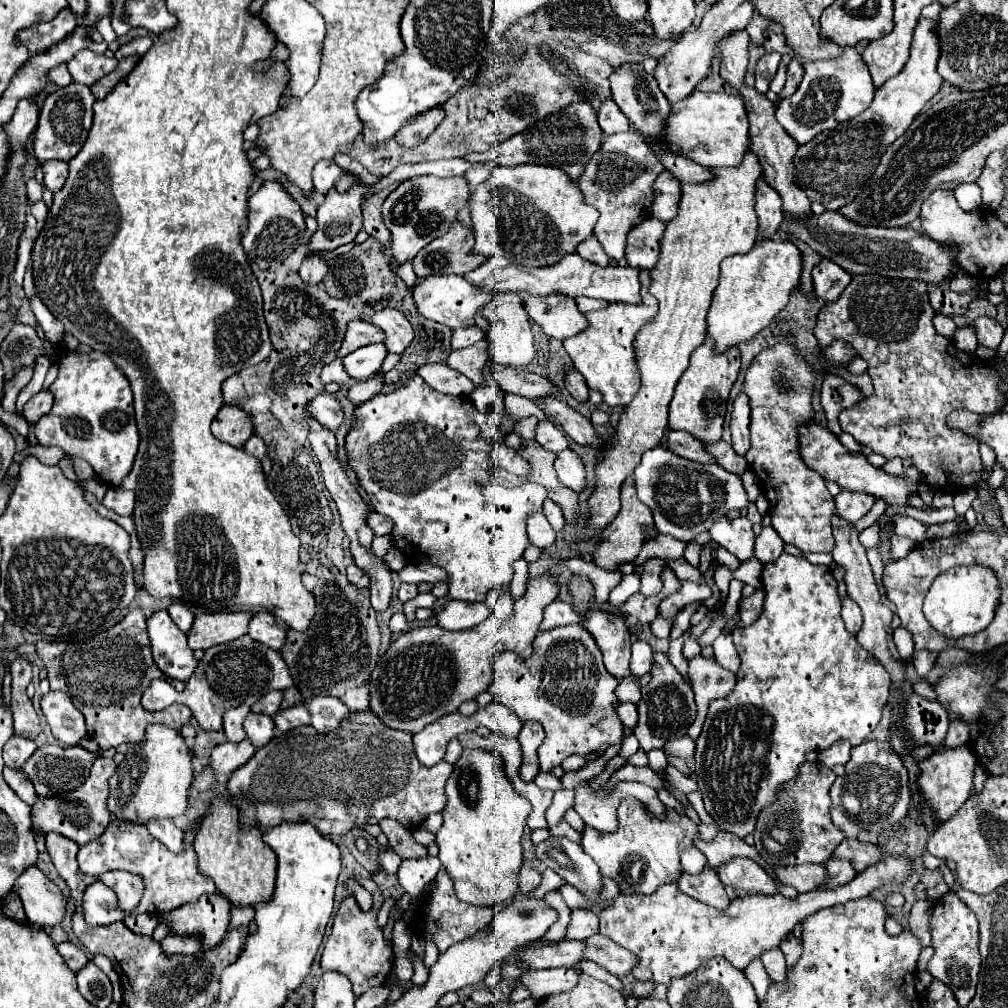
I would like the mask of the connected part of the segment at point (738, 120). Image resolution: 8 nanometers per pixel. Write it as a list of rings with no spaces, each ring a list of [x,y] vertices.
[[[692,92],[684,100],[672,104],[660,142],[666,152],[686,156],[702,166],[740,164],[750,146],[748,118],[742,98],[726,92]]]

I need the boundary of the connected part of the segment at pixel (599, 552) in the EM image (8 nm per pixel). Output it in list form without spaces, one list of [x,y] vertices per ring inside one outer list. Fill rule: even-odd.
[[[628,478],[624,484],[622,484],[622,492],[620,492],[620,502],[622,502],[622,508],[618,512],[618,516],[602,530],[600,534],[600,540],[596,544],[596,550],[592,552],[592,558],[594,558],[594,564],[604,568],[604,570],[618,570],[620,564],[626,564],[626,562],[634,562],[634,558],[638,556],[642,544],[644,544],[644,528],[652,528],[654,526],[654,520],[650,516],[650,510],[638,500],[636,492],[634,492],[634,478]]]

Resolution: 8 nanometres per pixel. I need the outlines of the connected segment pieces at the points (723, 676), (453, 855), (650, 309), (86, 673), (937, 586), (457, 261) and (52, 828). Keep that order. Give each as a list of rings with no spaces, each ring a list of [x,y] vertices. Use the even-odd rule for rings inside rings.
[[[694,656],[690,660],[688,674],[690,674],[690,686],[696,696],[696,720],[688,728],[688,736],[696,740],[702,730],[708,704],[716,698],[728,696],[736,684],[736,676],[724,670],[714,658],[704,658],[704,656]]]
[[[464,750],[460,760],[454,764],[454,772],[450,774],[448,782],[446,782],[446,796],[448,796],[448,802],[442,810],[442,818],[444,818],[444,824],[442,828],[436,832],[436,844],[440,848],[438,852],[438,858],[444,866],[444,870],[448,872],[452,884],[454,884],[454,892],[456,892],[456,898],[470,904],[470,906],[490,906],[490,908],[496,908],[496,906],[504,906],[508,902],[514,900],[514,896],[518,894],[518,872],[520,868],[524,866],[524,852],[522,852],[522,832],[524,832],[524,826],[526,826],[526,818],[530,814],[530,802],[522,796],[518,796],[518,792],[514,792],[514,788],[510,788],[510,782],[506,780],[506,774],[504,774],[504,768],[502,768],[502,762],[498,760],[498,756],[494,756],[494,752],[478,752],[478,750]]]
[[[641,269],[639,274],[641,284],[640,304],[626,304],[626,302],[608,302],[604,310],[594,310],[586,312],[588,328],[582,330],[580,334],[566,338],[564,348],[574,364],[574,368],[586,378],[586,384],[590,388],[598,388],[604,396],[604,402],[608,406],[626,406],[636,390],[640,388],[640,376],[636,370],[636,360],[634,360],[634,336],[636,332],[658,312],[658,301],[649,292],[650,271]]]
[[[132,610],[130,614],[126,614],[118,624],[114,624],[110,630],[106,630],[106,632],[102,632],[102,634],[98,634],[98,642],[86,642],[86,644],[78,644],[78,642],[46,642],[46,640],[40,640],[40,642],[36,642],[36,654],[38,654],[38,658],[44,662],[44,666],[46,666],[46,670],[48,670],[48,680],[50,680],[50,690],[60,690],[60,692],[64,692],[64,694],[68,694],[70,696],[70,700],[74,702],[74,706],[84,714],[84,718],[86,718],[86,728],[88,728],[88,736],[92,738],[92,740],[96,740],[98,742],[98,746],[100,746],[100,750],[108,750],[108,748],[118,748],[120,744],[140,744],[140,742],[144,742],[146,740],[146,728],[150,726],[150,724],[164,724],[164,726],[170,726],[172,730],[176,730],[176,732],[180,732],[182,730],[182,726],[186,726],[188,722],[190,722],[190,718],[192,718],[192,712],[190,712],[190,708],[188,706],[184,706],[184,704],[178,704],[178,702],[174,702],[172,706],[168,706],[168,708],[164,708],[162,712],[148,712],[148,710],[144,710],[142,708],[142,704],[140,704],[140,696],[142,696],[142,692],[148,688],[148,684],[152,682],[152,680],[156,680],[156,678],[164,678],[164,680],[168,680],[178,692],[182,692],[184,690],[184,682],[178,682],[178,680],[170,680],[170,678],[166,678],[160,670],[158,670],[158,666],[154,664],[154,660],[152,660],[152,652],[150,652],[150,646],[148,646],[148,634],[146,634],[146,616],[144,616],[144,612],[142,610]]]
[[[958,566],[942,572],[924,598],[924,616],[944,638],[964,638],[982,632],[994,618],[1000,598],[998,580],[986,566]]]
[[[456,220],[448,234],[426,244],[412,260],[418,278],[432,274],[466,274],[478,268],[486,258],[474,252],[472,230]]]
[[[98,756],[98,760],[94,762],[88,778],[84,780],[84,784],[72,792],[66,794],[56,794],[50,798],[38,798],[32,806],[30,806],[30,820],[32,820],[32,834],[34,836],[48,836],[50,832],[56,832],[72,842],[76,842],[78,846],[88,844],[90,840],[96,840],[108,826],[110,822],[110,814],[106,808],[106,796],[108,796],[108,778],[114,774],[116,764],[112,758],[104,758]]]

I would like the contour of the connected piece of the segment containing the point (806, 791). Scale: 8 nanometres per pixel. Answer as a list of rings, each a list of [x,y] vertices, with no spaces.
[[[802,762],[798,776],[784,782],[776,792],[776,800],[762,808],[754,830],[754,846],[768,866],[790,866],[816,862],[824,864],[830,852],[842,842],[844,834],[830,820],[828,790],[836,774],[822,762]]]

